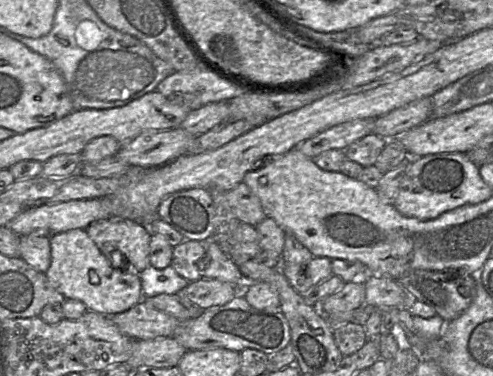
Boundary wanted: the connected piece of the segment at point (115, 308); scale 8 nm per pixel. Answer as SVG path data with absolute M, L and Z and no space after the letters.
M72 229L50 237L51 264L44 273L50 285L66 299L79 300L87 310L103 315L124 312L144 297L139 274L113 269L86 229Z

